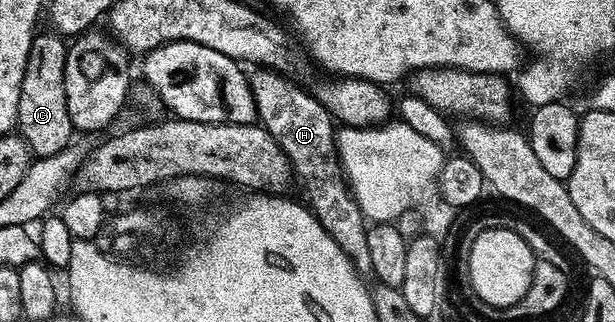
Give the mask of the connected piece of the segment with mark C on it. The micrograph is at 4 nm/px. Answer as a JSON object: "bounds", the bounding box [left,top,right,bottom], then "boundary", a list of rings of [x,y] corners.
{"bounds":[17,33,76,156],"boundary":[[[57,33],[35,34],[28,57],[28,69],[24,71],[24,85],[20,87],[20,117],[17,134],[30,146],[35,156],[55,155],[71,146],[76,132],[72,117],[68,117],[68,101],[64,95],[64,71],[67,40]]]}

